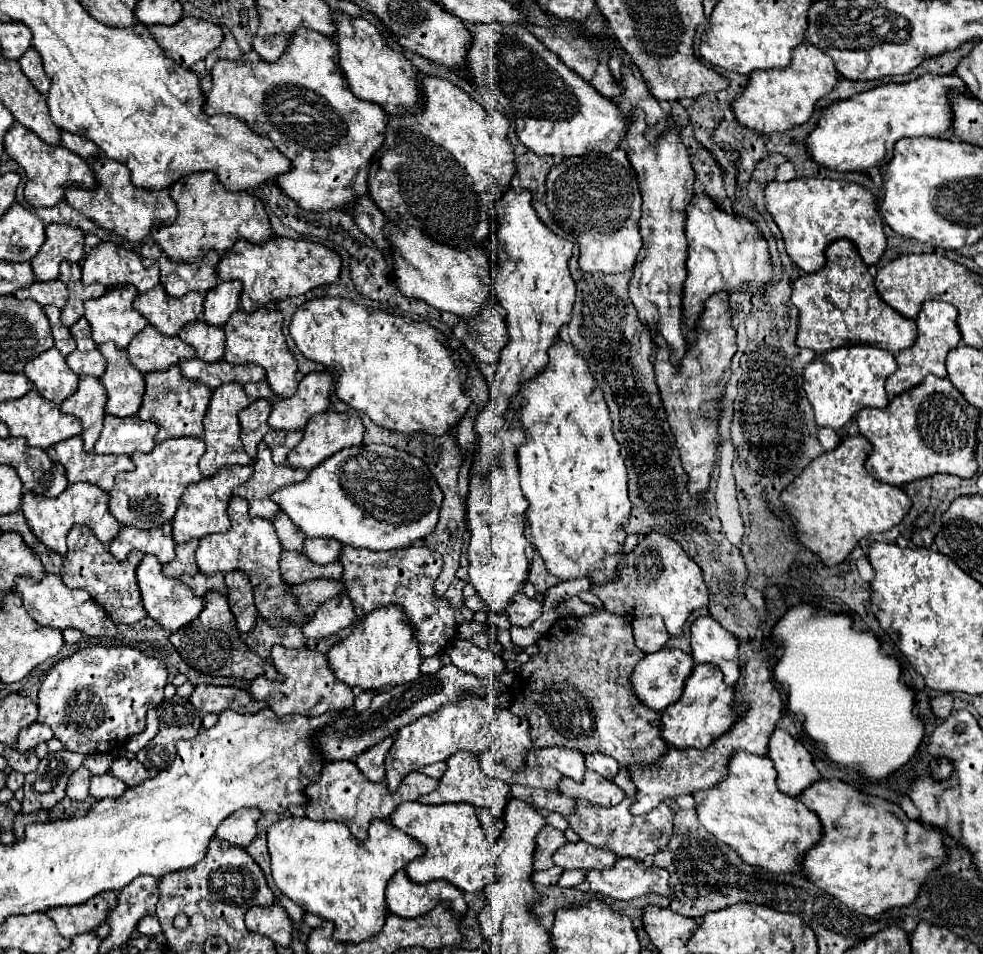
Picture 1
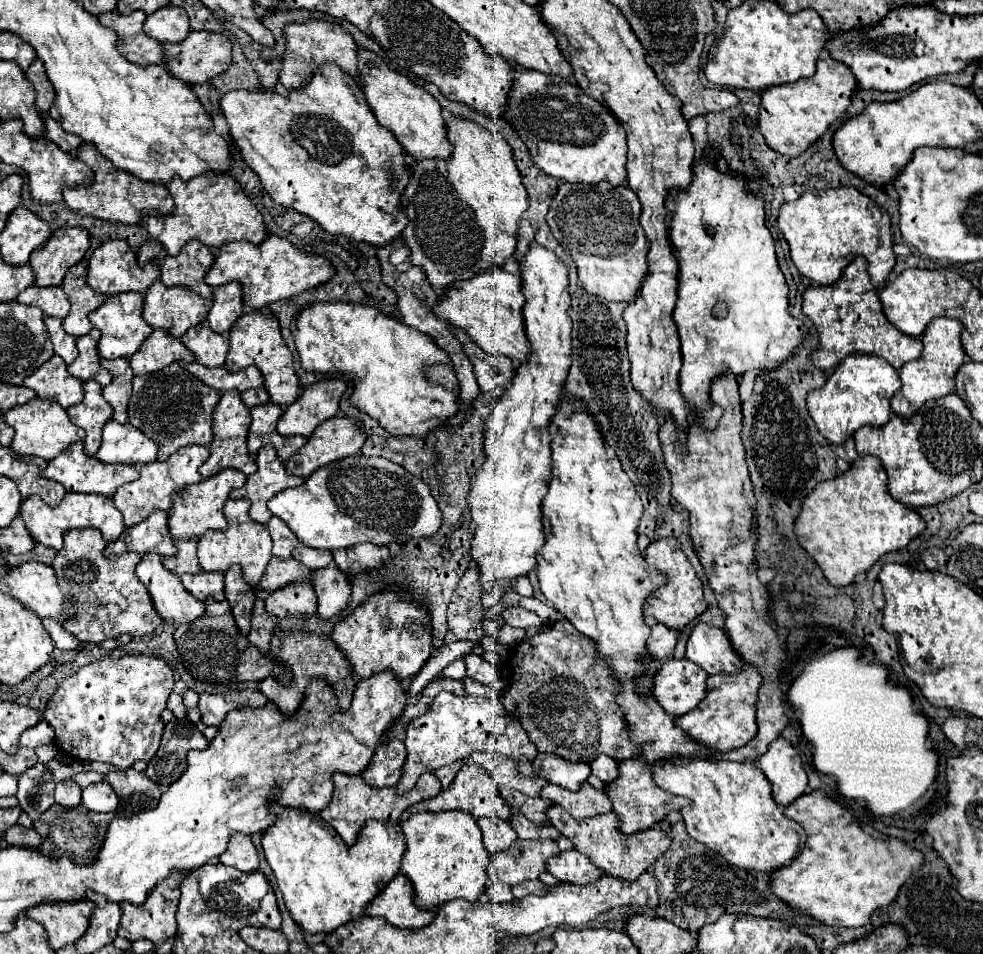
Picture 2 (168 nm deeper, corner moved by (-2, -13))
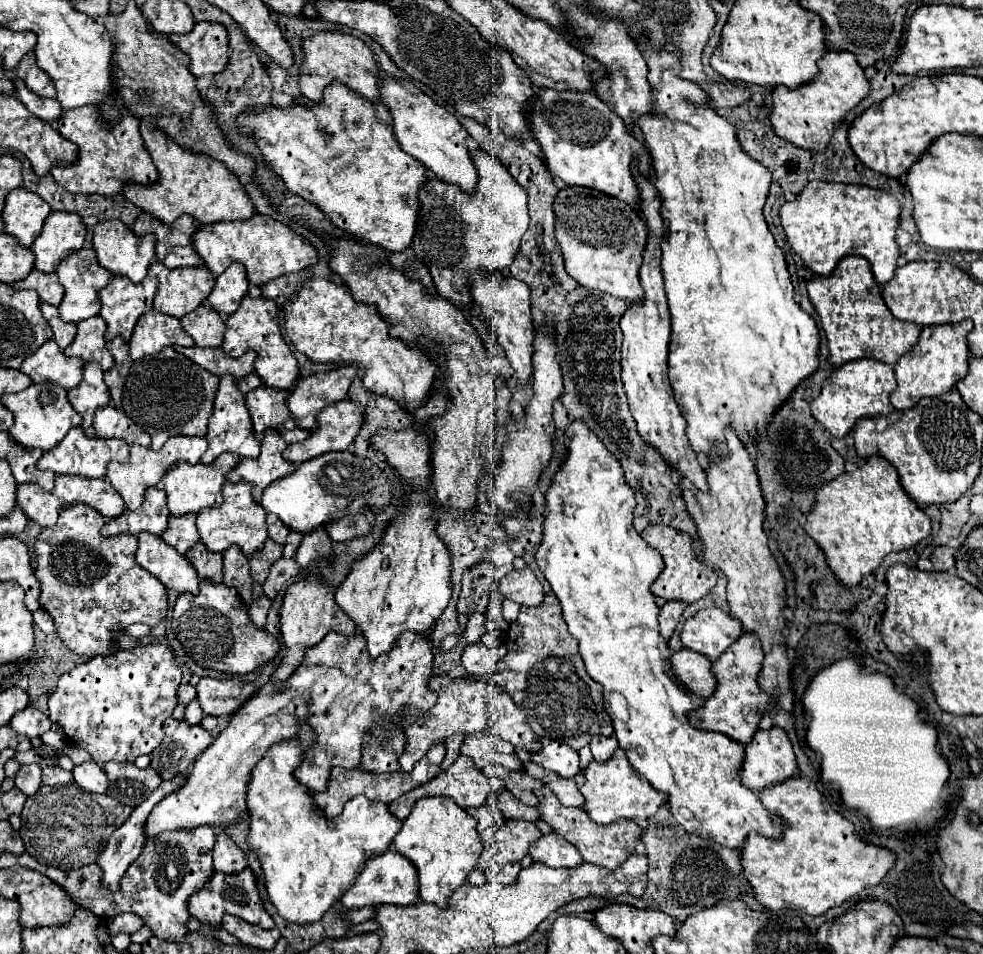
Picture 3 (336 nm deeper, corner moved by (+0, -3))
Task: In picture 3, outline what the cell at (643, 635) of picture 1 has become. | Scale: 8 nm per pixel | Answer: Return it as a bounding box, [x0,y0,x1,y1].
[659,602,685,640]

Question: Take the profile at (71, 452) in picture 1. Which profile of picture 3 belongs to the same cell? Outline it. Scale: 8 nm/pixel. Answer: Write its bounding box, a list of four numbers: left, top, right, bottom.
[37,428,129,478]

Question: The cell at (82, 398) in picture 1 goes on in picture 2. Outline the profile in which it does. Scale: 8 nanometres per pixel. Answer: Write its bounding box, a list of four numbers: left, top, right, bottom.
[67,380,113,456]

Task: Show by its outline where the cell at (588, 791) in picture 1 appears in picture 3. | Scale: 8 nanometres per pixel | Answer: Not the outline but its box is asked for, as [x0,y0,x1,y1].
[515,748,585,808]

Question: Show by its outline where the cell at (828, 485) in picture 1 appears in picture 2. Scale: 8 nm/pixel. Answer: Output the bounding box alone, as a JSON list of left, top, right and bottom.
[795,456,925,586]

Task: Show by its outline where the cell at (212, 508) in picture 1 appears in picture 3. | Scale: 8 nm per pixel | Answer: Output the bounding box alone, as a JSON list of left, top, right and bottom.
[161,454,239,516]

